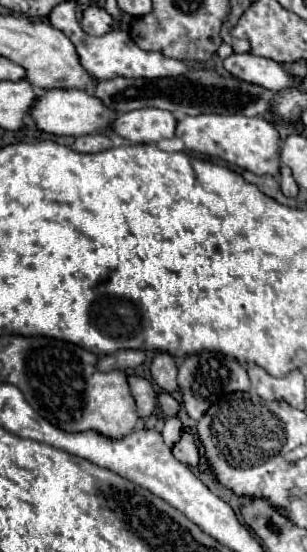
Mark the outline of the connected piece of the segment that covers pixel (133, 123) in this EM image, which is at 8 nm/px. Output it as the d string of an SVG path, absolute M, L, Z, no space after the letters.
M143 108L119 114L111 122L111 132L129 140L131 144L149 144L175 134L175 118L167 110Z

